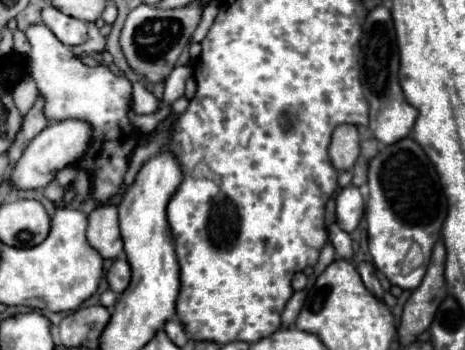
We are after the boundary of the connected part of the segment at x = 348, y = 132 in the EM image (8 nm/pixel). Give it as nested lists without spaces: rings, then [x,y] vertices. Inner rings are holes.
[[[341,124],[335,128],[329,146],[329,156],[337,170],[353,168],[359,156],[359,134],[353,124]]]

